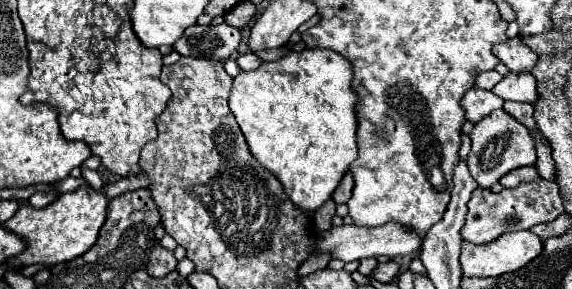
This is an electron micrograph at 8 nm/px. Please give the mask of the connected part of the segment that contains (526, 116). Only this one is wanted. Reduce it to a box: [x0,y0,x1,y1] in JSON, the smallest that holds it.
[504,101,536,129]

